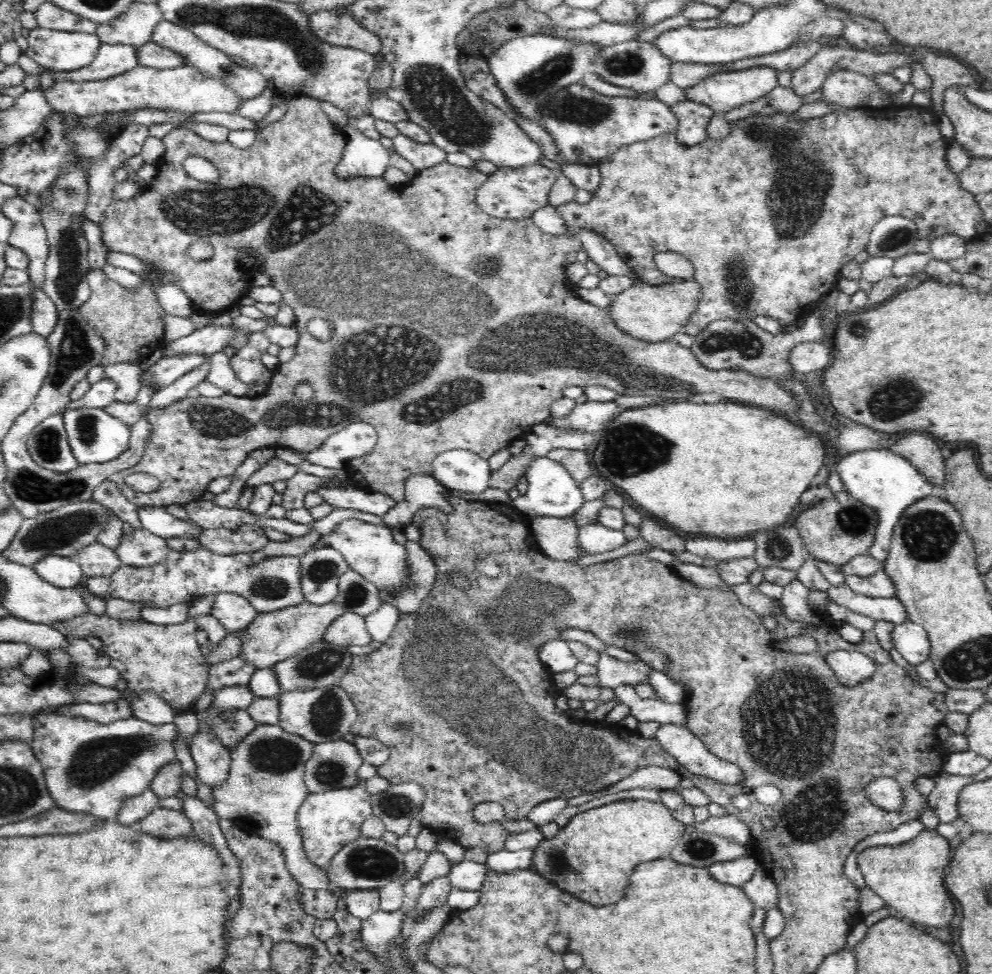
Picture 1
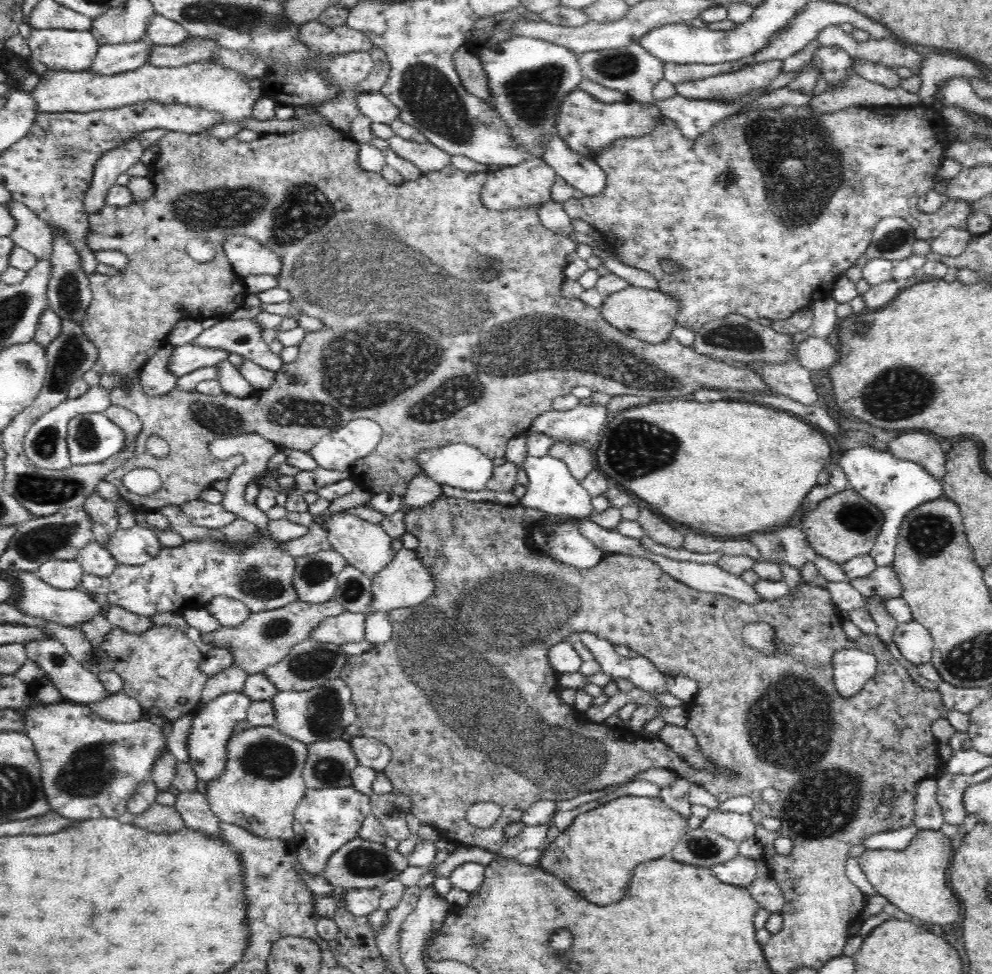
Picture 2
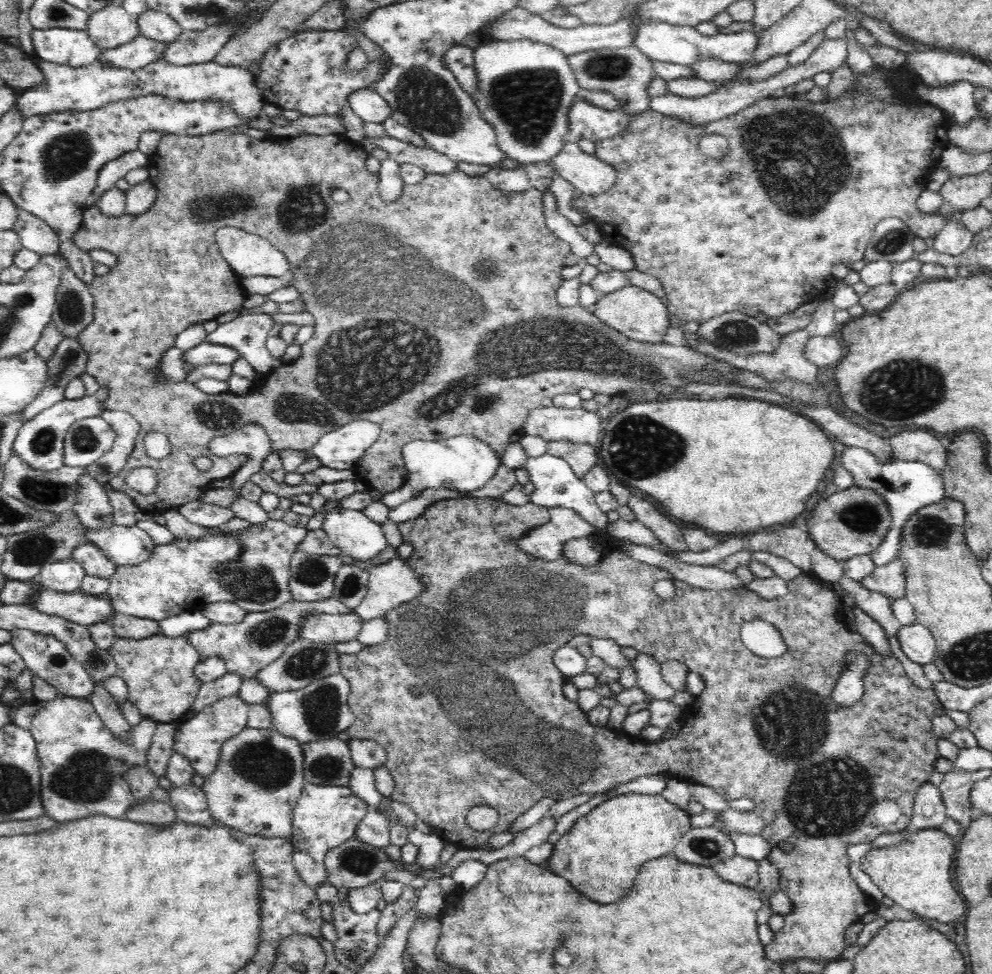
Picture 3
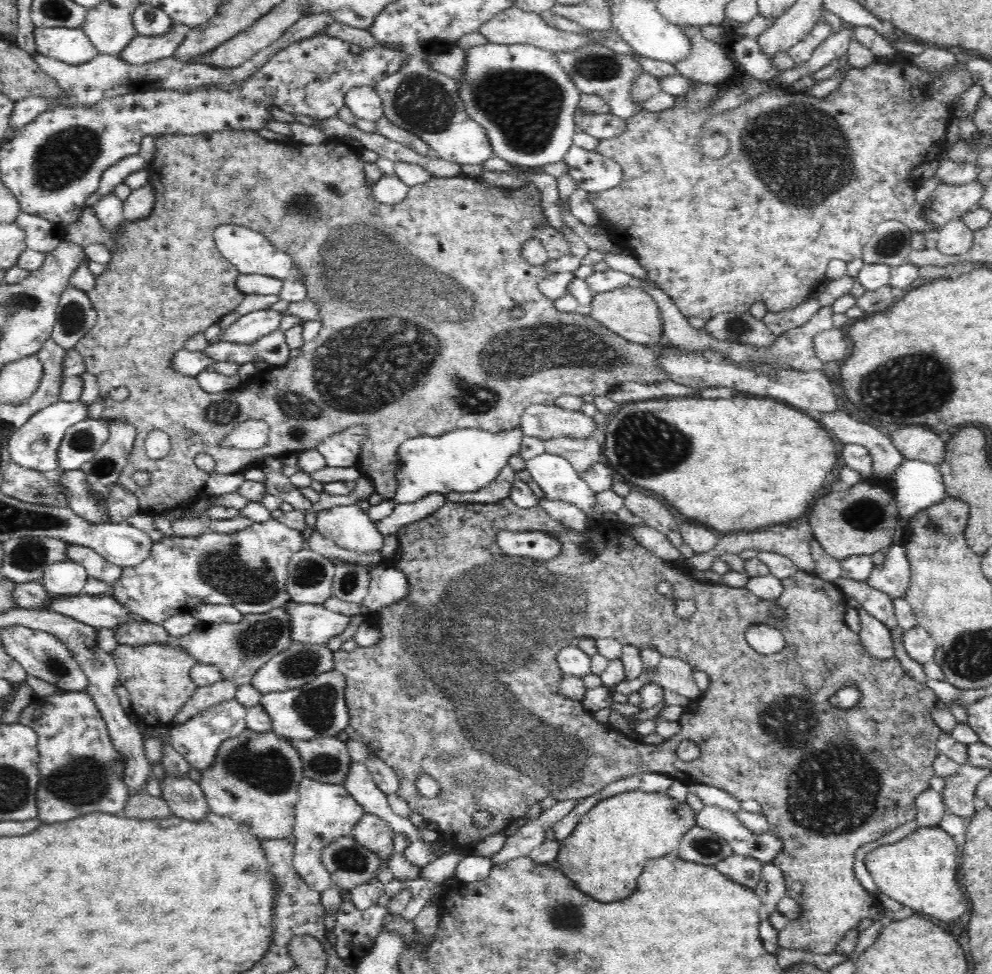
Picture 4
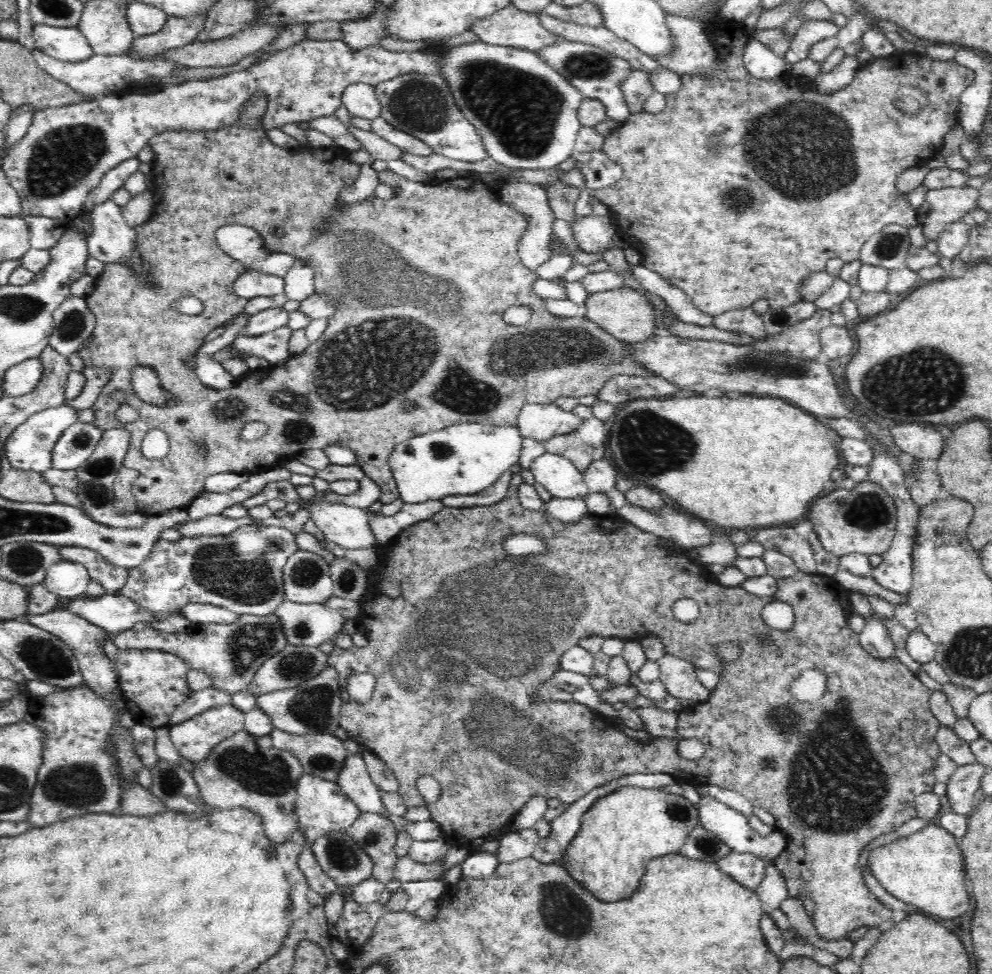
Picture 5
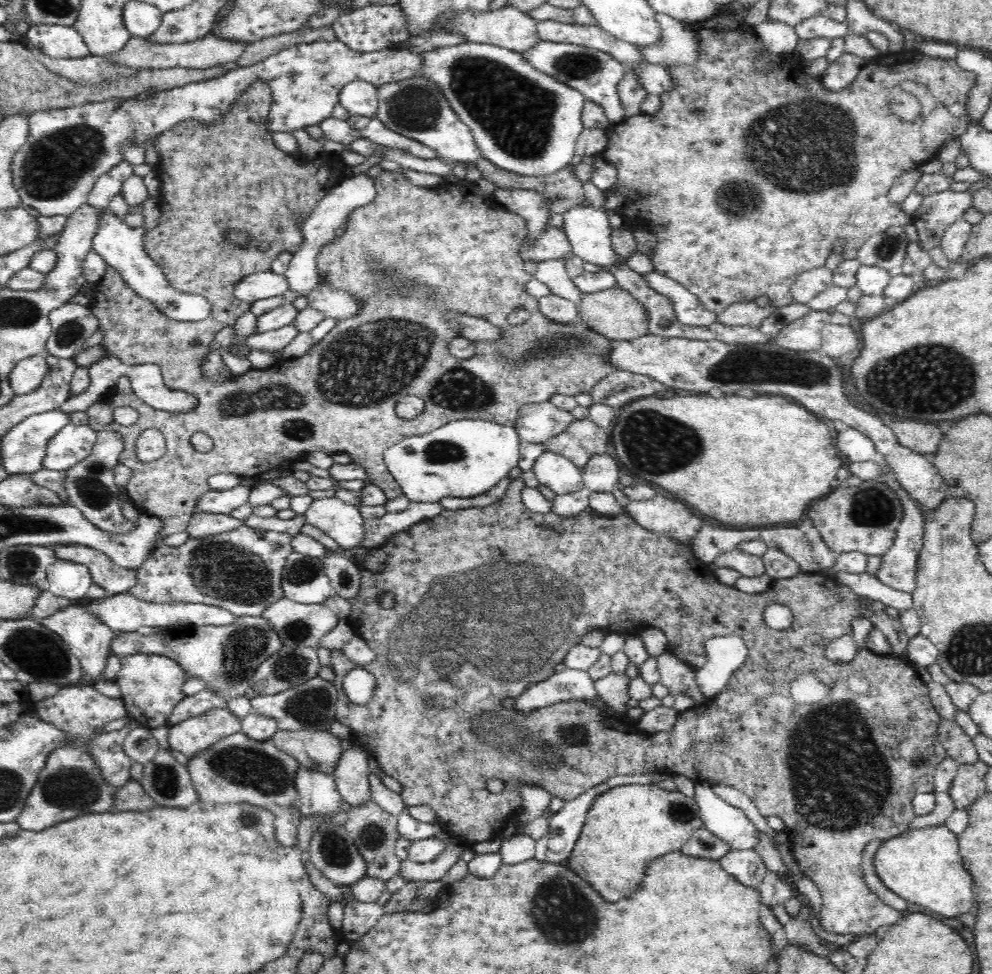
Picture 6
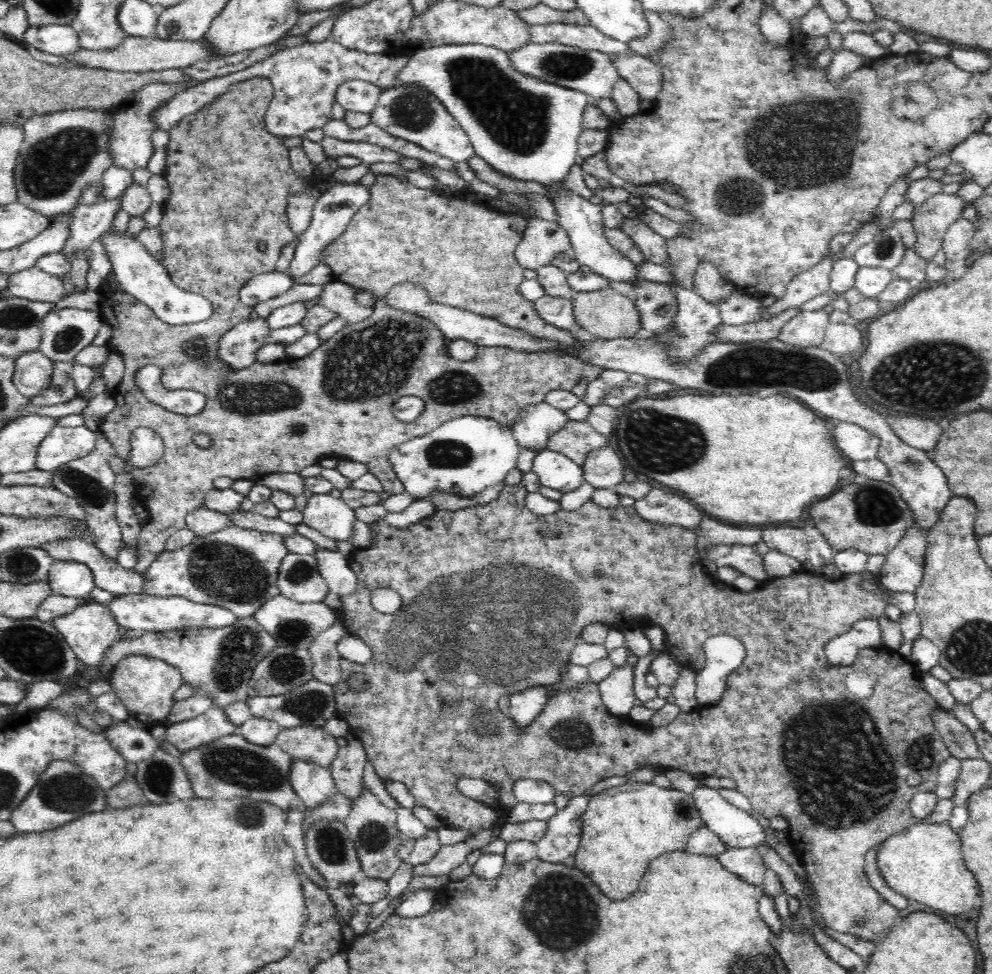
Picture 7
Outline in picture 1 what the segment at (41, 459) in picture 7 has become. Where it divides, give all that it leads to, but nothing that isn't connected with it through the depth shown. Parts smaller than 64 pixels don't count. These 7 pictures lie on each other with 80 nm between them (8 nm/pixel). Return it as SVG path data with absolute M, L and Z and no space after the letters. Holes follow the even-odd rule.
M65 408L62 413L69 443L80 465L108 464L128 450L131 427L103 408Z

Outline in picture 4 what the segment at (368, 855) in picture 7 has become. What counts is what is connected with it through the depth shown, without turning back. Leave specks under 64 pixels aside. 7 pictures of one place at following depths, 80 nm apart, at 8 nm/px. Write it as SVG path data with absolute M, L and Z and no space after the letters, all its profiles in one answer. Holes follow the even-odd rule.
M364 813L362 818L354 825L351 835L358 844L375 852L383 863L378 870L377 879L383 883L394 880L394 873L388 867L388 856L394 852L394 831L390 825L375 814Z

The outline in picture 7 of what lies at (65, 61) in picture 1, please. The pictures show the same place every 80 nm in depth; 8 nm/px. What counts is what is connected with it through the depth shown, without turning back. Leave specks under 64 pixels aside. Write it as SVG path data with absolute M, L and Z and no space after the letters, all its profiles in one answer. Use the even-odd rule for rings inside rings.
M60 24L31 26L23 36L23 44L55 56L74 56L84 50L78 33L70 25Z

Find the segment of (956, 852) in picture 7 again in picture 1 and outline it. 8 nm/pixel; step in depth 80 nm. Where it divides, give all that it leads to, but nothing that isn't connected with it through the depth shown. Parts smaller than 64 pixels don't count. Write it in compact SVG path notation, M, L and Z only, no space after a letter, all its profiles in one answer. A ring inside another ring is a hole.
M924 829L916 838L912 838L904 844L894 844L890 846L871 846L858 853L857 865L860 867L860 873L864 877L866 886L873 890L880 898L884 900L887 907L895 908L902 914L904 920L908 922L920 922L928 926L942 928L952 922L954 918L954 908L948 897L948 892L942 884L944 869L951 863L950 840L938 834L936 829Z

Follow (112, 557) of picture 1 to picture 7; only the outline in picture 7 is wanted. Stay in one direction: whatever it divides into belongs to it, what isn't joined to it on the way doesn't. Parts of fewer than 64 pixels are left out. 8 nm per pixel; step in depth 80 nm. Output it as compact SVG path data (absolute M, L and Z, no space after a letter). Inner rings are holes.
M56 540L42 547L56 561L86 564L94 575L95 586L114 596L142 593L142 575L135 570L122 568L92 542Z

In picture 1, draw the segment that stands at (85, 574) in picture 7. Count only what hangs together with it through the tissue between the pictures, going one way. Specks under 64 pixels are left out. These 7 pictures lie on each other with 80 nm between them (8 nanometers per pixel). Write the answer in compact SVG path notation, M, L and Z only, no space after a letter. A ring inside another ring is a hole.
M52 554L36 560L32 567L40 578L58 588L73 588L84 579L80 565L73 557Z

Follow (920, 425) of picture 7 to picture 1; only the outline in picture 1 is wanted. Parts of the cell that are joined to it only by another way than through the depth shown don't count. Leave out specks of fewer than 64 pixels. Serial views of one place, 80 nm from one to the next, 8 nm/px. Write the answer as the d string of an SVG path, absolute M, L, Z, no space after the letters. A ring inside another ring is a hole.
M912 434L902 438L892 452L910 462L920 475L940 493L946 484L946 462L940 448L922 434Z

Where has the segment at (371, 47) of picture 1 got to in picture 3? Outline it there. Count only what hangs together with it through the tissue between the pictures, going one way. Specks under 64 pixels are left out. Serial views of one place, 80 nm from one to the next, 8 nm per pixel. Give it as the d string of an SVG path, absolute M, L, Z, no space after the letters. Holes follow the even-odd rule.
M302 29L292 36L274 44L265 54L261 73L255 78L256 88L266 103L275 104L283 110L297 110L302 115L337 115L346 105L346 98L357 90L365 89L382 77L382 66L370 62L362 72L348 71L345 63L352 50L360 48L356 33L348 30Z

